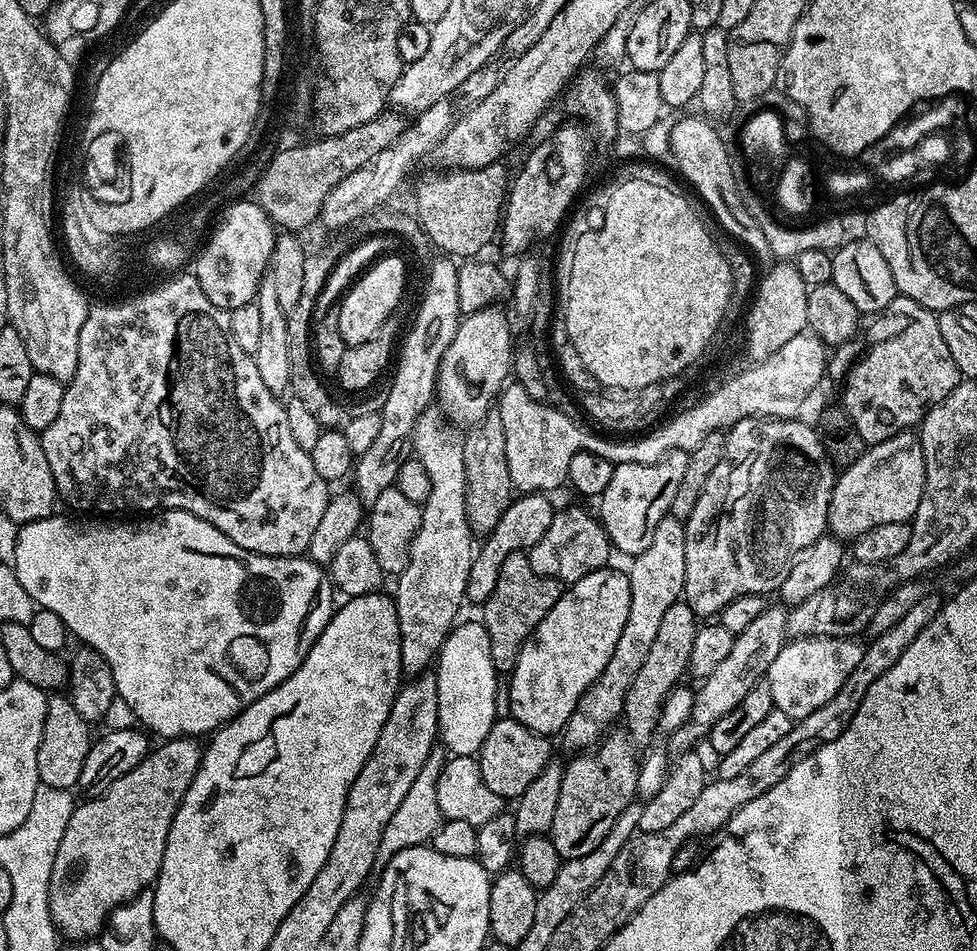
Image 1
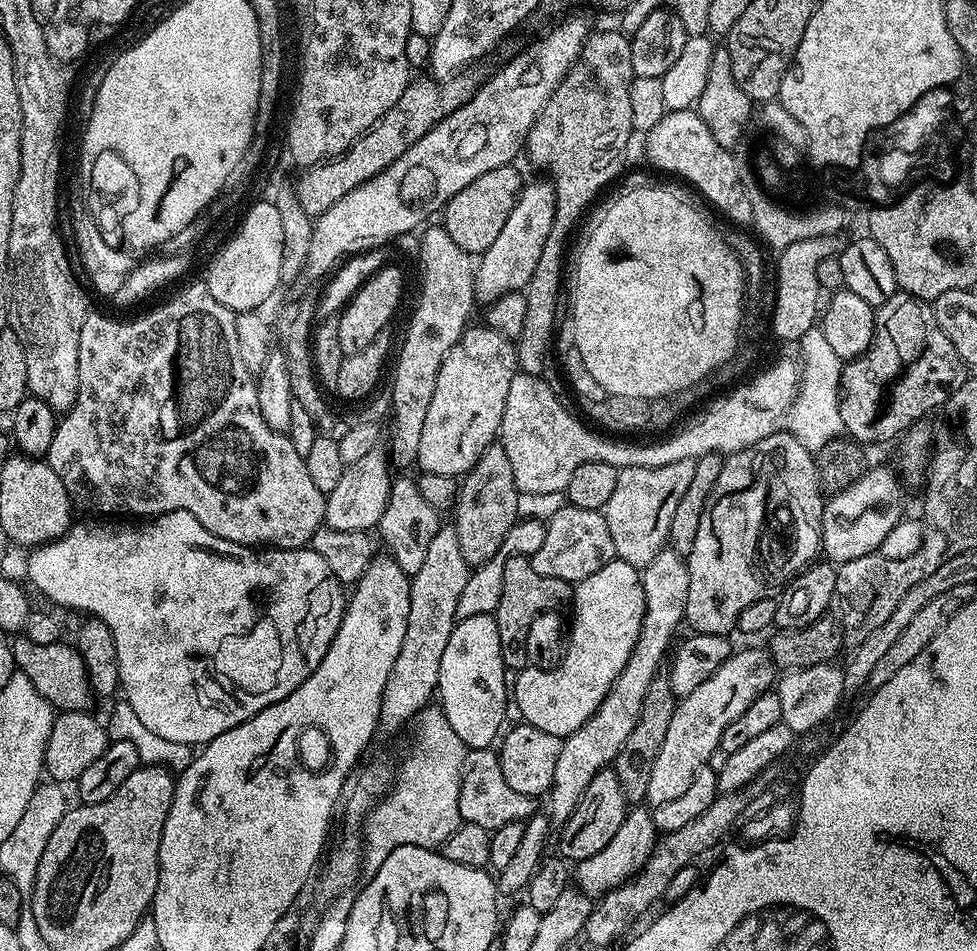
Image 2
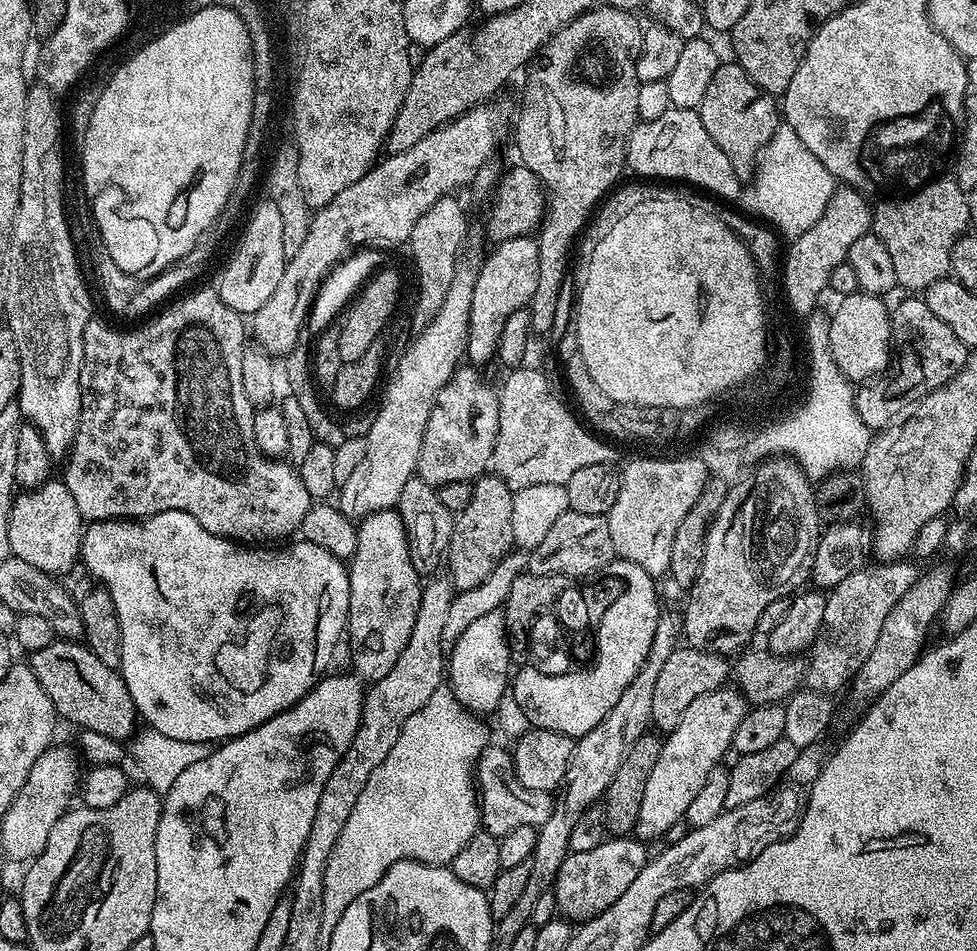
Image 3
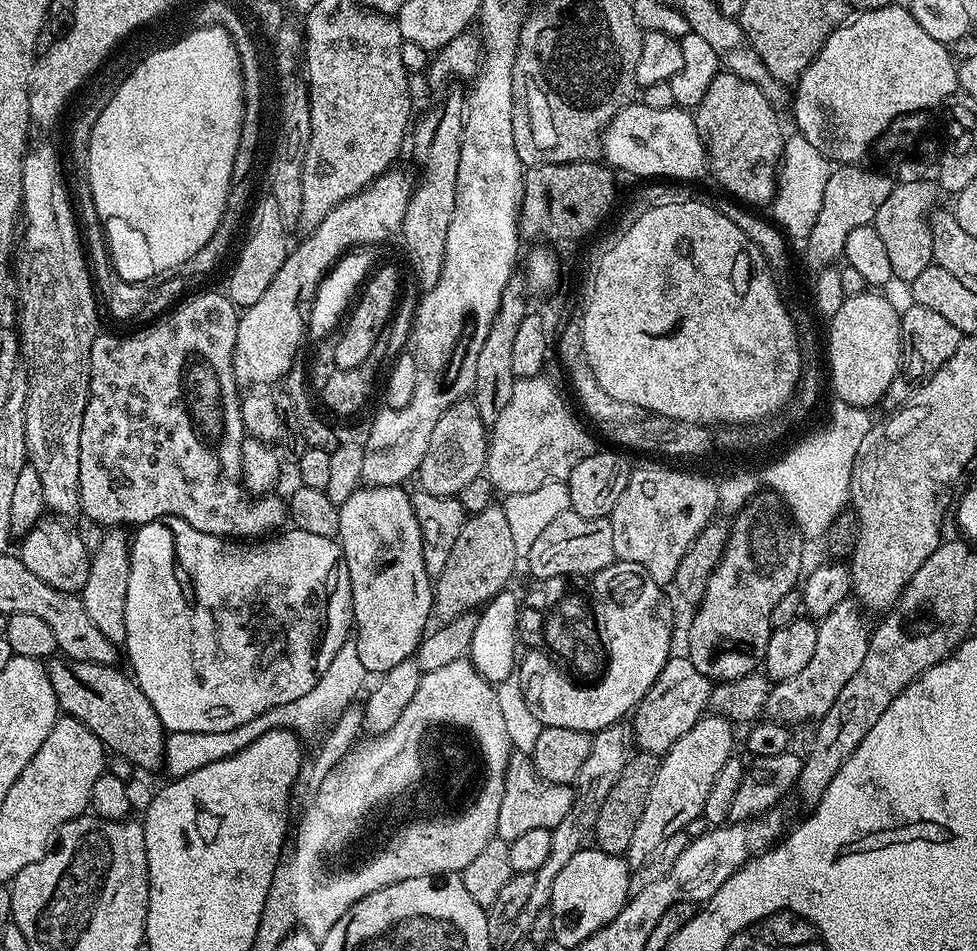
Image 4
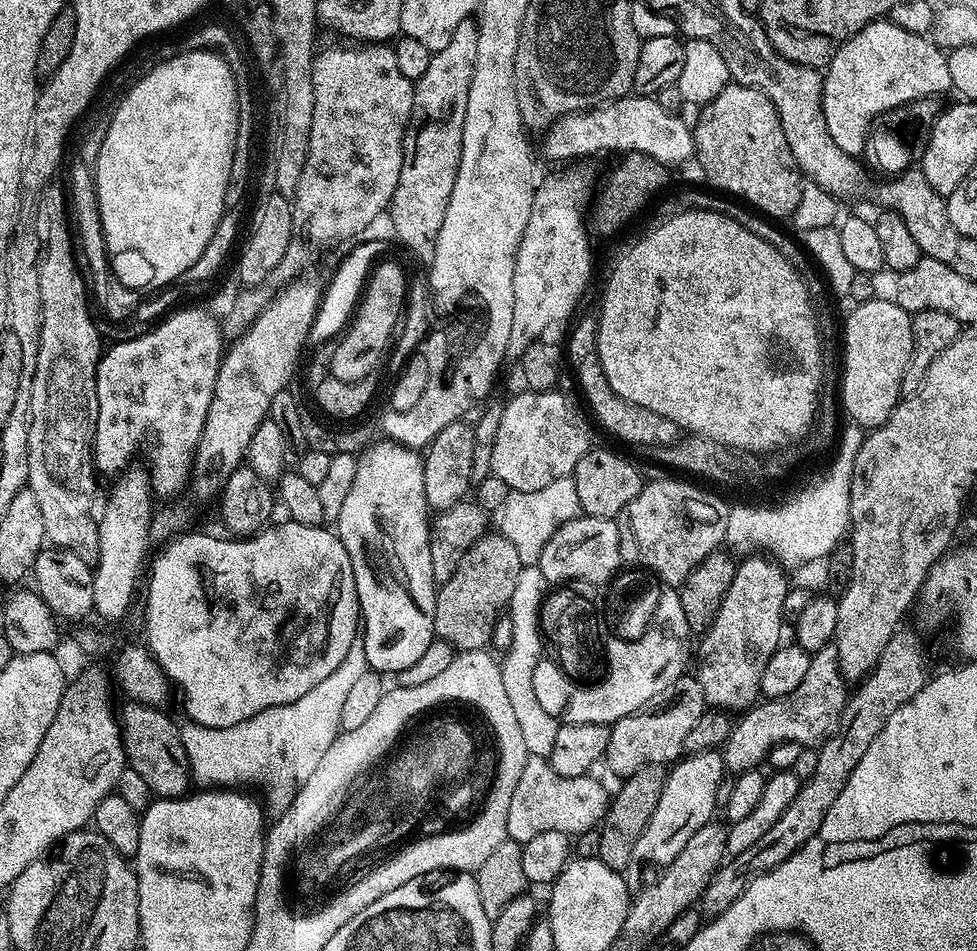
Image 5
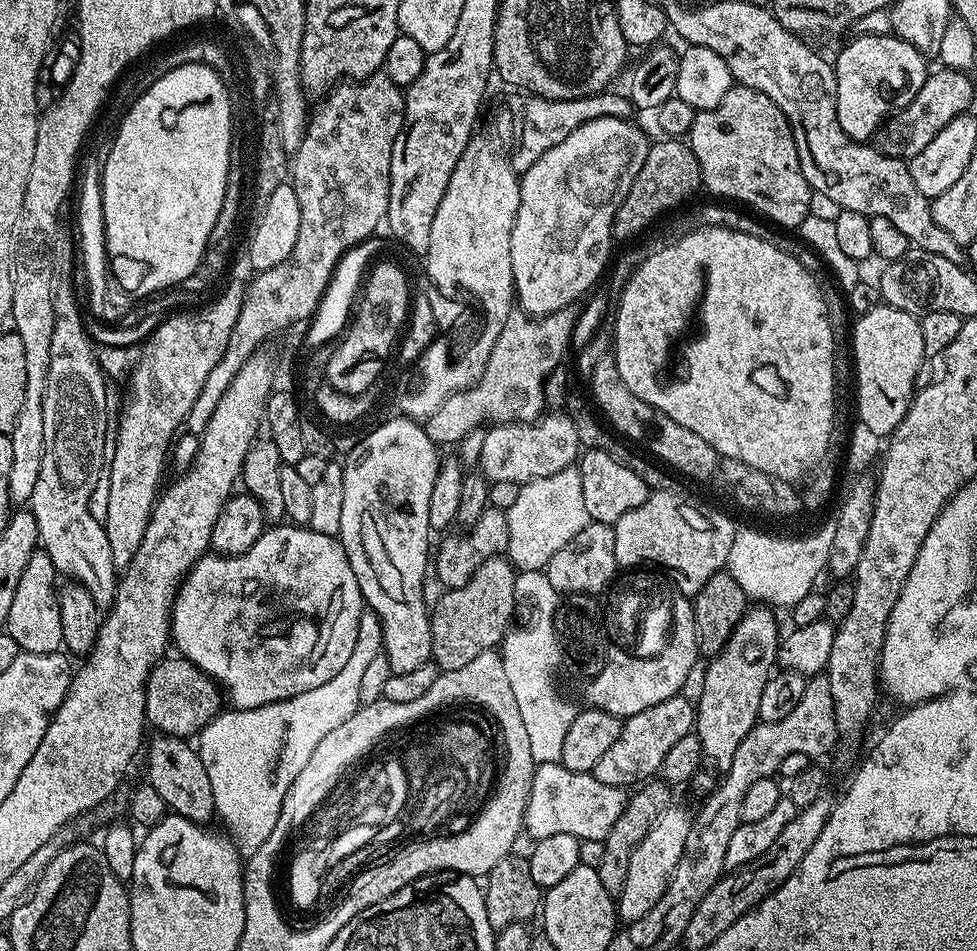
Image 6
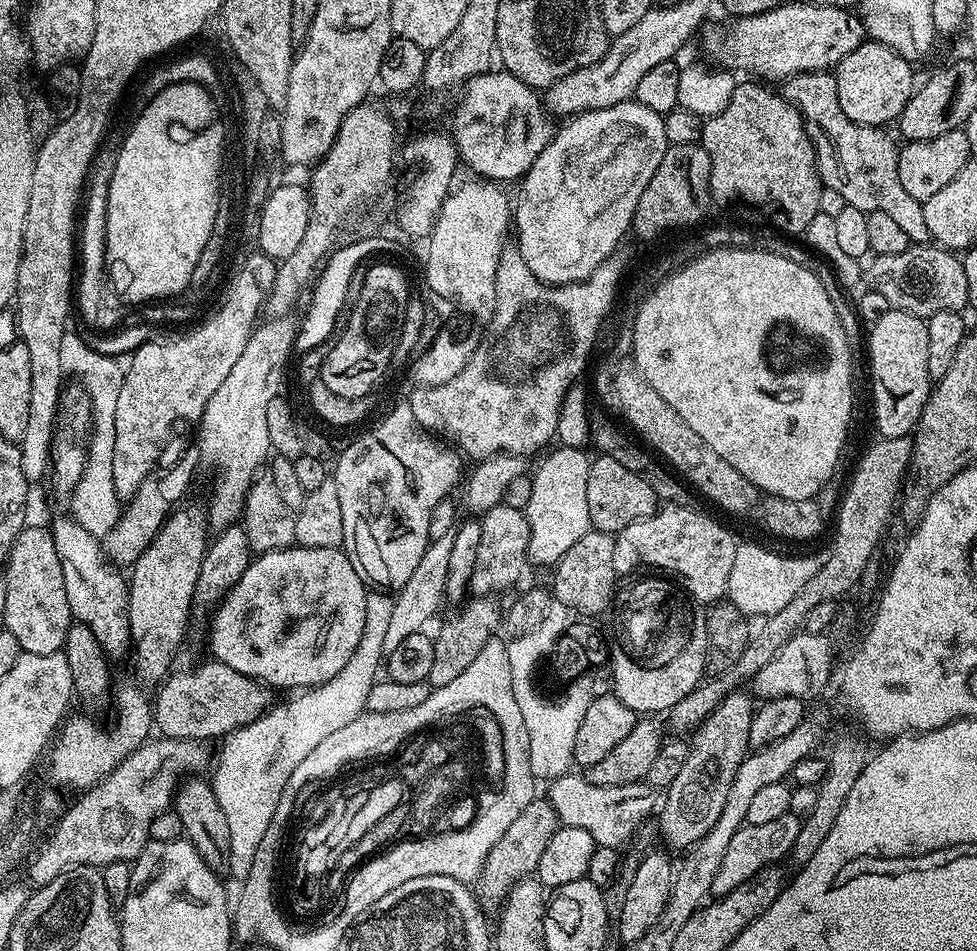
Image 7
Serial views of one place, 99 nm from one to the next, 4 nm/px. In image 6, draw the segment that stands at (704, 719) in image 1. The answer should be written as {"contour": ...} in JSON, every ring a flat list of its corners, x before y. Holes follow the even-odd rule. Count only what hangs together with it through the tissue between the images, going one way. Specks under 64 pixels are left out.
{"contour":[[669,806,665,812,650,826,642,842,631,855,630,867,627,869,626,884,616,900,616,911,625,925,638,922,638,918,646,918,654,906,666,894,666,886,670,886,670,878,682,858,682,850,686,846,686,838,692,829,693,813,683,812,677,806]]}

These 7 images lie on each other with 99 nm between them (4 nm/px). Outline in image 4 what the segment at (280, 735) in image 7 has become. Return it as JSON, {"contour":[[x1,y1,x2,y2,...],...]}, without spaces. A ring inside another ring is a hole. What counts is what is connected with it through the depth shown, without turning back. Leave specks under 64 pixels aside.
{"contour":[[349,638,334,654,334,662,326,666,326,674,318,678,318,686,310,690,302,698,295,702,290,702,286,706,274,706,274,710,266,710,258,718,238,726,234,730,222,730,221,732,168,732,164,737,164,762,163,771,168,771,169,777,175,778,194,774,202,766,210,766,210,762,218,762,222,758,230,758,238,754,250,742,254,742,262,734,266,734,275,728,286,728,297,734,312,732,315,728,320,728,324,723,327,725,333,721,345,707,352,704,357,699,356,695,360,691,363,693,364,679,370,676,369,669,366,667,366,660,362,657,362,649,356,645,355,639]]}

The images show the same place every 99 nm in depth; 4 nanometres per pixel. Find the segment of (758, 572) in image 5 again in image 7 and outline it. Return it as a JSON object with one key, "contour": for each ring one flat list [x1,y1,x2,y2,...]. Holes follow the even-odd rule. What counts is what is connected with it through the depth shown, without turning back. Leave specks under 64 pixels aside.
{"contour":[[737,690,722,698,719,706,708,715,706,722,702,722,702,726,691,733,686,763,678,778,674,778,674,782,666,789,665,796,668,797,665,800,663,797,659,809,660,832,672,848,691,848,714,828,714,822,722,814,722,806,726,806,734,774,738,774,738,766,750,751,748,739,754,703,752,704,753,697,745,692]]}

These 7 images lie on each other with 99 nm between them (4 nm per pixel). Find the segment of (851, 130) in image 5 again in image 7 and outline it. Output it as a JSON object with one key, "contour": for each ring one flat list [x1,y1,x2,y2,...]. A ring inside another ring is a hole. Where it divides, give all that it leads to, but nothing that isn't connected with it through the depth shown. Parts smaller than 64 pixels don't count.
{"contour":[[865,42,858,46,842,62,836,65,834,75,838,82,838,102,842,102,842,111,846,113,846,118,850,118,859,124,875,124,877,126,888,126,896,122,903,112,914,93,912,86,913,65,906,58,902,58,893,48,885,44,875,42]]}

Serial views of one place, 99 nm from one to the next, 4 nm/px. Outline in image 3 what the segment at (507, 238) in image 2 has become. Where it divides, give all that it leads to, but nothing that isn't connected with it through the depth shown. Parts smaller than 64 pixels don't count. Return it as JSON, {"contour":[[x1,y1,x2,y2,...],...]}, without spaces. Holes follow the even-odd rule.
{"contour":[[528,234,515,236,499,241,493,248,496,249,474,273,466,356,476,366,485,366,497,359,496,351,502,338,502,326,506,326,506,318,510,318,514,310,527,308,530,298,534,298,534,289,538,287,538,242,535,238]]}

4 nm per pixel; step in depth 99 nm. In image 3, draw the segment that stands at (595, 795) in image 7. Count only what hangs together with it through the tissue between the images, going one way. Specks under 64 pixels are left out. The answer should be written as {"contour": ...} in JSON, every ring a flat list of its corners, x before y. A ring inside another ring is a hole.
{"contour":[[489,746,482,750,480,760,476,764,476,783,481,825,483,831,494,837,510,834,510,830,515,830,518,826,534,826,538,829,552,813,553,793,526,790,526,786,518,782,512,754,507,747,504,749]]}

